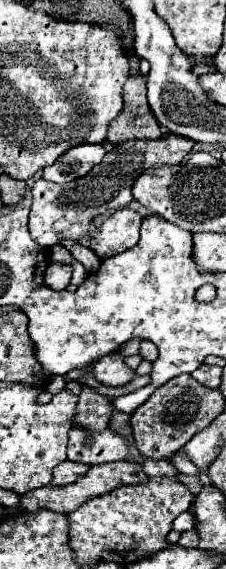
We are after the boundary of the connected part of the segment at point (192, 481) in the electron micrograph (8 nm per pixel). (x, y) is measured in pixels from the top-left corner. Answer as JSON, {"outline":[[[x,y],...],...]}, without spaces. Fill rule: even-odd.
{"outline":[[[179,474],[178,478],[192,492],[194,496],[194,501],[192,502],[188,510],[191,514],[193,514],[194,513],[194,502],[195,502],[196,496],[198,495],[198,492],[200,492],[202,488],[200,481],[199,481],[199,477]]]}

